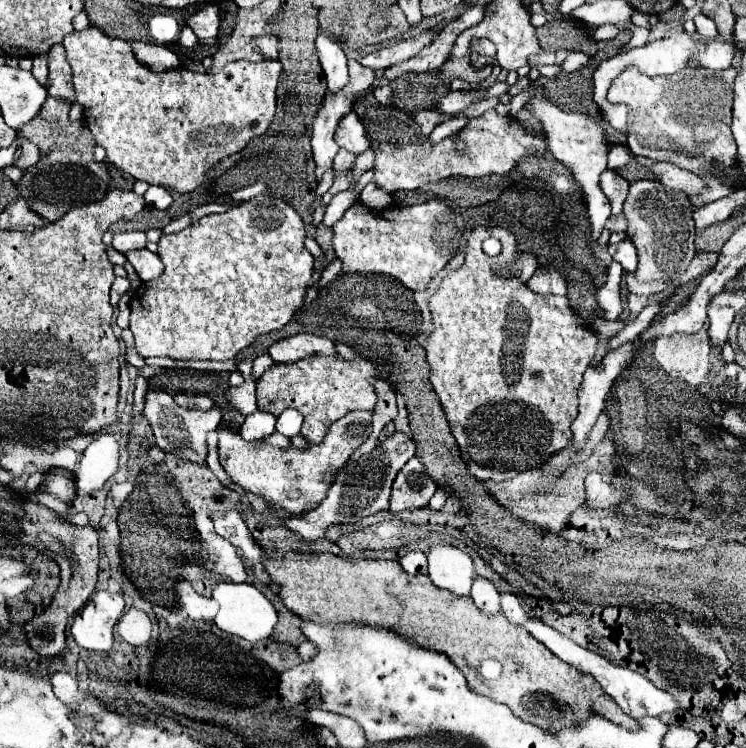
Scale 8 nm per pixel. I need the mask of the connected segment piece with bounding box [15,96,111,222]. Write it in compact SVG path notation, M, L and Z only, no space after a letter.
M49 96L39 116L19 128L21 136L41 150L41 160L35 166L25 168L21 180L15 182L15 186L19 196L27 200L29 208L49 222L61 218L71 206L83 206L87 202L101 200L111 182L107 166L91 160L95 140L89 128L85 128L87 124L83 120L71 122L69 108L71 106L63 104L63 100L53 100L53 96Z

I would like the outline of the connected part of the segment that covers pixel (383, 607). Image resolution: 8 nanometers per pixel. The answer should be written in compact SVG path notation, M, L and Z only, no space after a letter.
M279 552L279 560L267 558L267 566L271 578L279 582L279 596L283 604L299 618L317 624L355 622L381 626L393 630L399 636L415 640L419 648L443 652L463 672L471 692L507 704L517 718L535 724L545 732L559 732L561 728L575 726L583 722L589 714L599 714L629 730L639 728L639 722L625 716L621 708L617 708L617 704L611 704L609 696L601 696L601 688L597 688L597 682L591 676L579 676L579 672L571 664L559 660L525 628L509 624L503 614L499 614L497 618L487 618L483 612L479 612L471 598L453 596L451 592L433 588L433 584L429 584L429 576L411 576L403 572L399 562L395 560L349 562L333 554L301 556L293 552Z

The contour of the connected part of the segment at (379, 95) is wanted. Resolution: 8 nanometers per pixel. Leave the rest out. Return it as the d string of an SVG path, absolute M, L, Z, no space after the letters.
M384 85L375 88L375 100L377 100L379 104L391 106L391 104L393 104L393 92L391 92L391 87Z

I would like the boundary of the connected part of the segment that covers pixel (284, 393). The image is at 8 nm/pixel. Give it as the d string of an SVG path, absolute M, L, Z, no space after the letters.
M359 354L353 362L347 362L341 356L309 356L297 364L273 364L257 380L257 406L273 416L279 416L287 408L299 410L305 418L301 428L303 438L311 444L319 444L331 424L347 412L375 408L377 394L371 386L375 372L375 366Z

